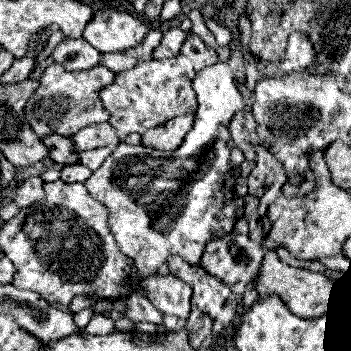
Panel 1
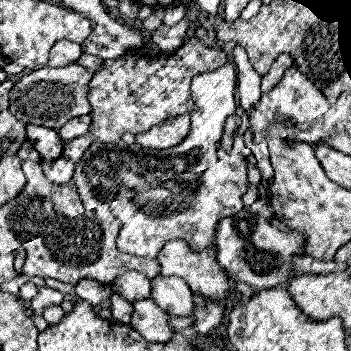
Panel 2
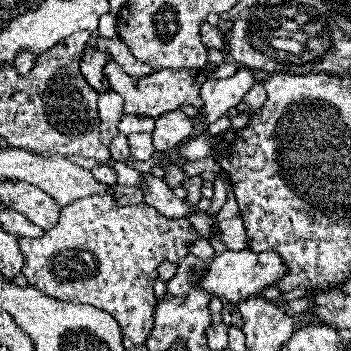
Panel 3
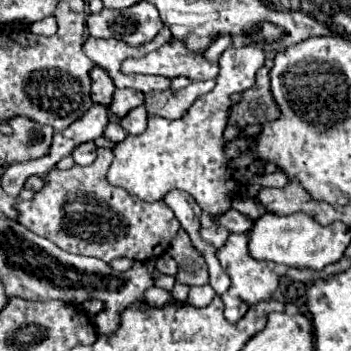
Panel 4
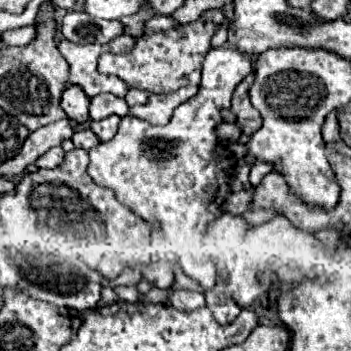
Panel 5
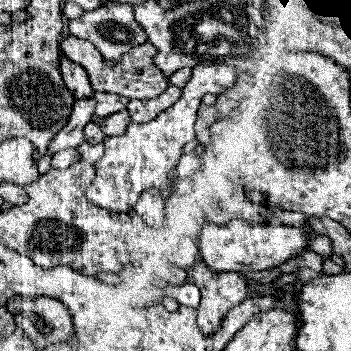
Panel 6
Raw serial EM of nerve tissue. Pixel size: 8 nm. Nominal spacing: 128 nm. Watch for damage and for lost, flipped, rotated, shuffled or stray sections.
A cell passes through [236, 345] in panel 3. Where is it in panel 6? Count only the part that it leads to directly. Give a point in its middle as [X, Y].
[189, 295]

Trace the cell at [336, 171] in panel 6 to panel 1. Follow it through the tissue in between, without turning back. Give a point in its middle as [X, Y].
[294, 116]

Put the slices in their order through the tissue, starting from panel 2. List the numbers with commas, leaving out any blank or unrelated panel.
2, 1, 5, 4, 6, 3

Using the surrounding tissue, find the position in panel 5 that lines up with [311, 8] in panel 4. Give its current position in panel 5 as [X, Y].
[288, 19]

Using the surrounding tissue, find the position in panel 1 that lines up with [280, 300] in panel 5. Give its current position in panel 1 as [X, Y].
[247, 331]

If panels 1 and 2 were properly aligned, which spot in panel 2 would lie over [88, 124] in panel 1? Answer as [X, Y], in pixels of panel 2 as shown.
[75, 111]

